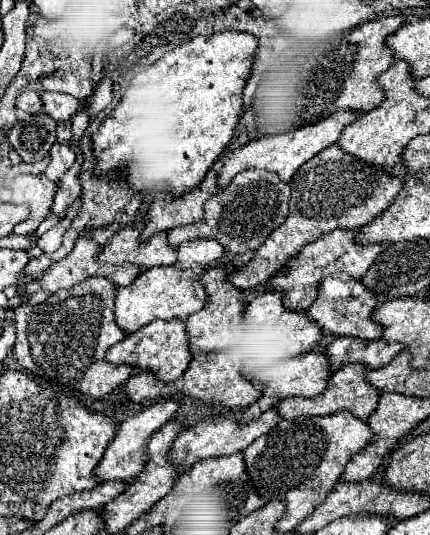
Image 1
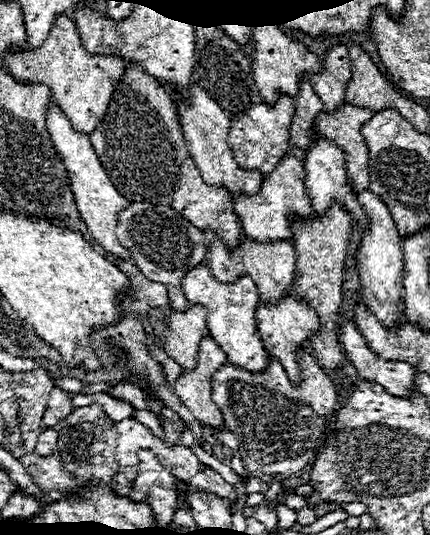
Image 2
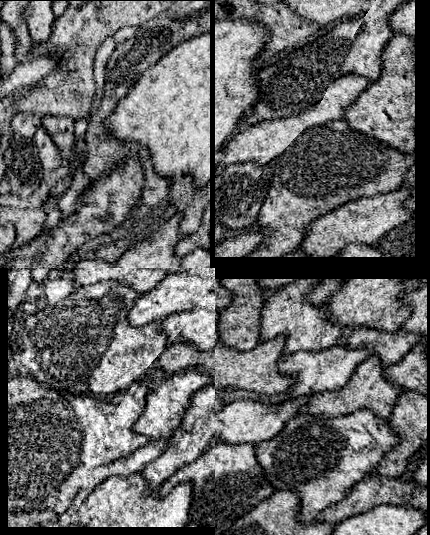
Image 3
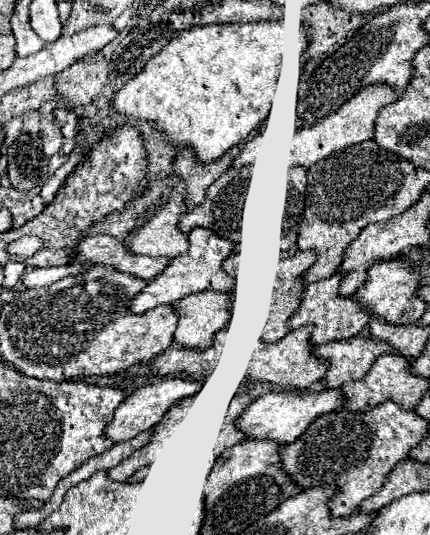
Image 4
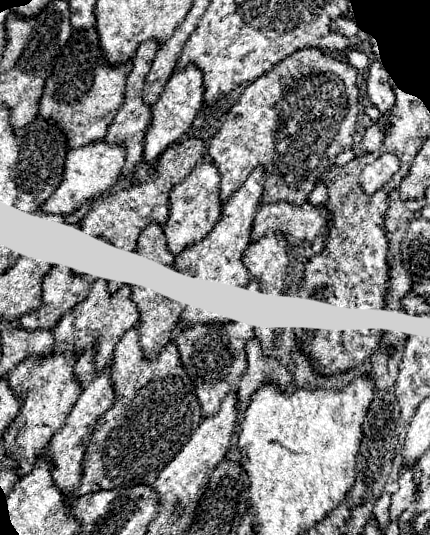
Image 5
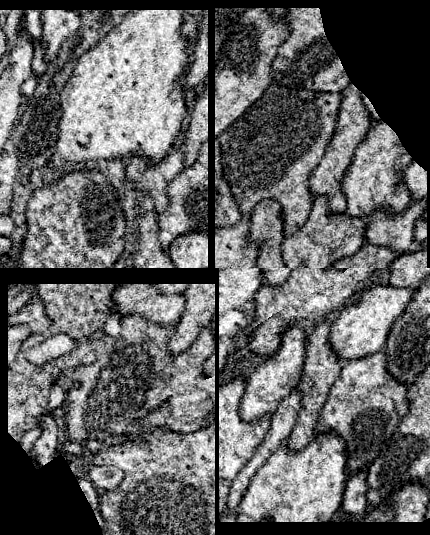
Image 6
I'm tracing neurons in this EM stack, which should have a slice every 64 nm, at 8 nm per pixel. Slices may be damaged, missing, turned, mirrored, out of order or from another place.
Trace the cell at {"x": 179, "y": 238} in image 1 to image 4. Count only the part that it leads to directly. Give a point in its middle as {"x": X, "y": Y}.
{"x": 238, "y": 202}

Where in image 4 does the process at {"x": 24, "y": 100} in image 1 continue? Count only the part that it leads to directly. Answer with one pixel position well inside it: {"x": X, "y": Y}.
{"x": 32, "y": 123}

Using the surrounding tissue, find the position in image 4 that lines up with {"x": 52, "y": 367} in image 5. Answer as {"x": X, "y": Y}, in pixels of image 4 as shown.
{"x": 390, "y": 296}

